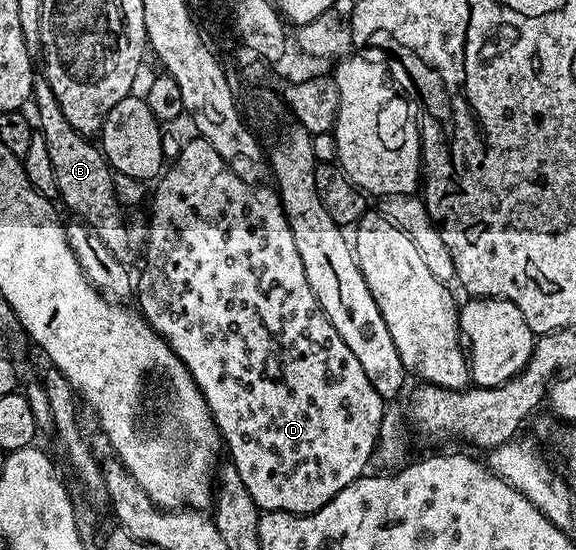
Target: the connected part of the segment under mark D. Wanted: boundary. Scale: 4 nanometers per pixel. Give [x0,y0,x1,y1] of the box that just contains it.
[137,137,385,515]

